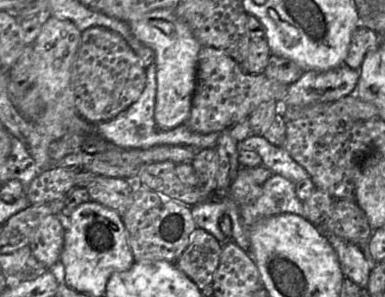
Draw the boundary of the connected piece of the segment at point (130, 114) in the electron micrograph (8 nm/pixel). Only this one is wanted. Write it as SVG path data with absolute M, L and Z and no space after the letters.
M153 62L146 68L145 87L140 97L113 119L94 124L96 137L124 149L148 149L156 145L189 145L199 149L216 148L219 132L208 134L196 133L189 130L185 124L170 130L160 130L157 128L154 119L156 87L156 66Z

